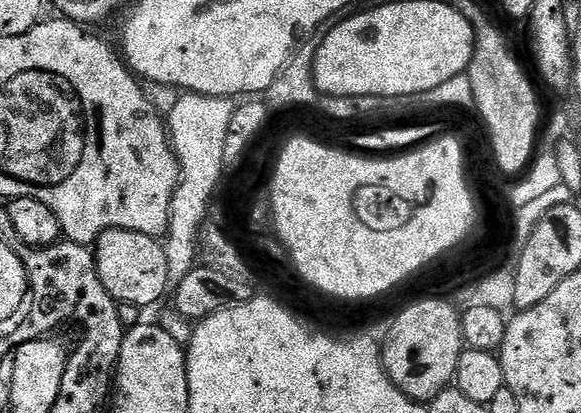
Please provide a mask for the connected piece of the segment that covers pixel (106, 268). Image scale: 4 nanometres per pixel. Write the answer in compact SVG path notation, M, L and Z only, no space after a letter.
M107 230L95 241L93 253L101 284L105 284L107 294L114 298L116 303L141 308L151 306L157 303L172 285L163 242L158 238L150 238L132 230Z

